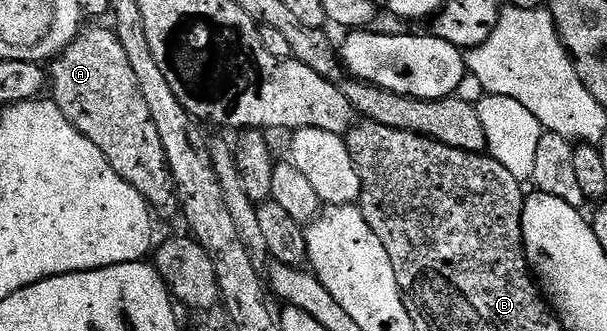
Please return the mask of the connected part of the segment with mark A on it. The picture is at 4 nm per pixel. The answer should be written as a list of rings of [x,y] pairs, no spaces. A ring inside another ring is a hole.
[[[84,28],[79,38],[65,52],[54,58],[49,65],[49,93],[62,113],[105,155],[109,167],[128,181],[147,201],[148,206],[156,214],[163,217],[180,216],[179,196],[175,190],[175,180],[171,167],[165,157],[165,147],[161,143],[161,135],[157,133],[157,123],[153,121],[149,106],[145,103],[145,95],[133,75],[133,66],[125,56],[125,47],[121,47],[121,39],[115,34],[114,28]]]

